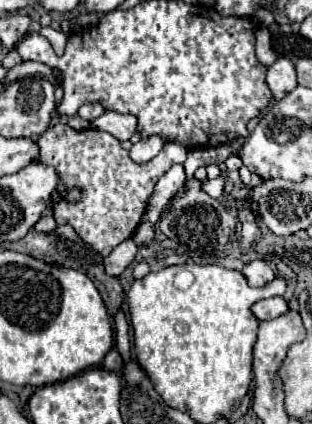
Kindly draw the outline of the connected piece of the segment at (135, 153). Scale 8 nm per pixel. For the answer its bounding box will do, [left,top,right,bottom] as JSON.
[130,134,164,162]

